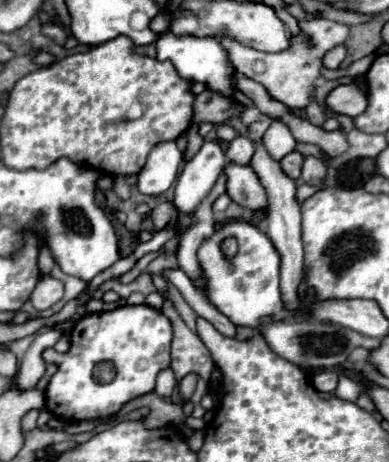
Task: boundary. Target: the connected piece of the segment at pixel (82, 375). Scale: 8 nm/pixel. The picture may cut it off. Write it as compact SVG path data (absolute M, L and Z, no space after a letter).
M124 305L114 311L82 315L70 331L70 349L66 353L58 353L56 349L44 351L44 361L58 367L46 389L46 409L62 421L82 421L114 415L130 399L154 391L156 375L170 365L170 341L172 325L168 317L148 305Z

